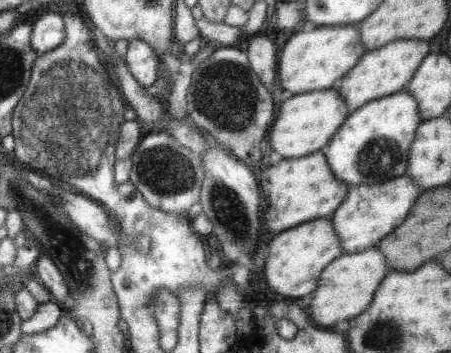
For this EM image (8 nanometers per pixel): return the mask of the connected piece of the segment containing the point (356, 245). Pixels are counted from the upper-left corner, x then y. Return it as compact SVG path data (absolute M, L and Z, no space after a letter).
M407 173L376 185L349 185L346 198L330 217L344 253L362 253L378 247L382 237L387 237L406 219L421 194L421 188Z

